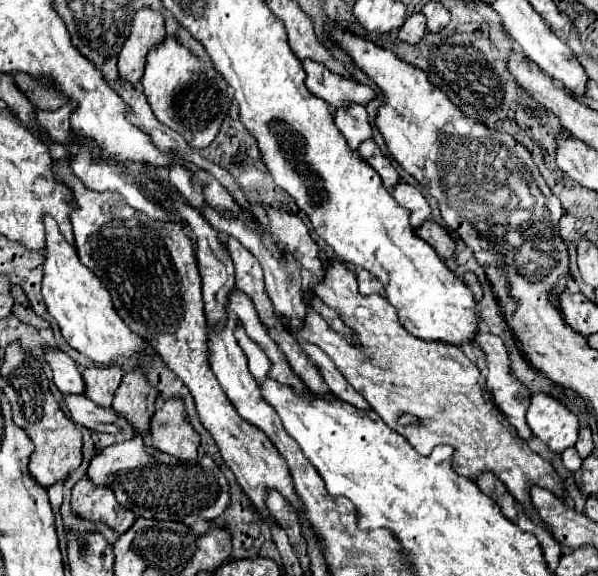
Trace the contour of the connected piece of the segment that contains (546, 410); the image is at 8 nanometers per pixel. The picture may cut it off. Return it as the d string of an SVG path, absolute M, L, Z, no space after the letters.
M533 394L527 410L527 424L535 438L547 444L549 450L561 454L565 448L575 446L579 424L561 402L549 394Z

